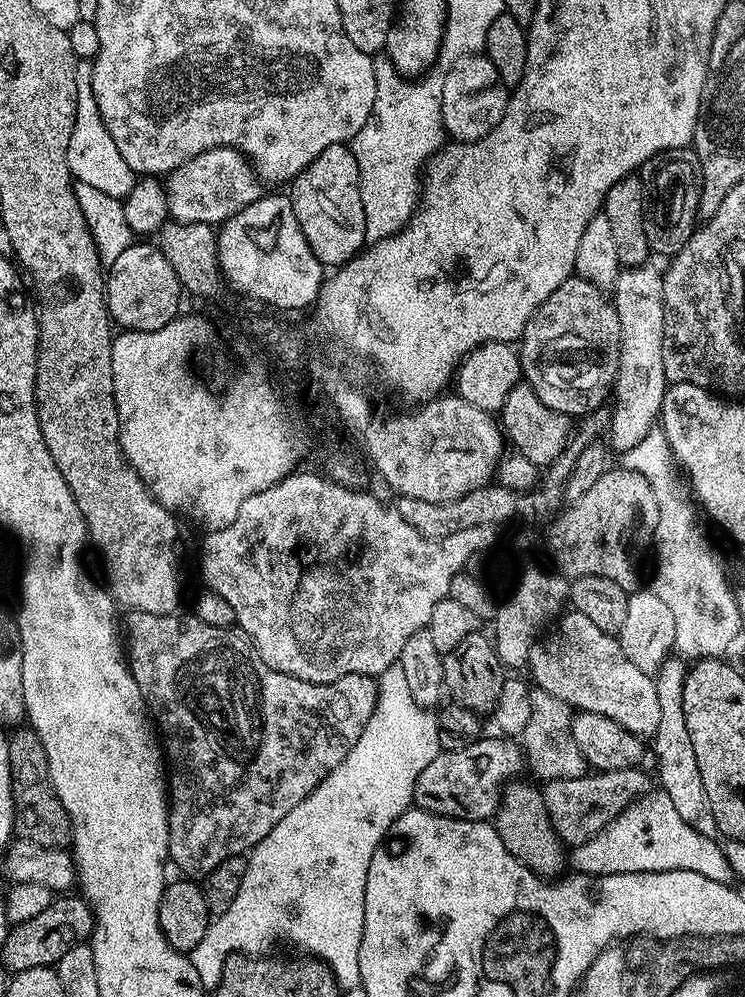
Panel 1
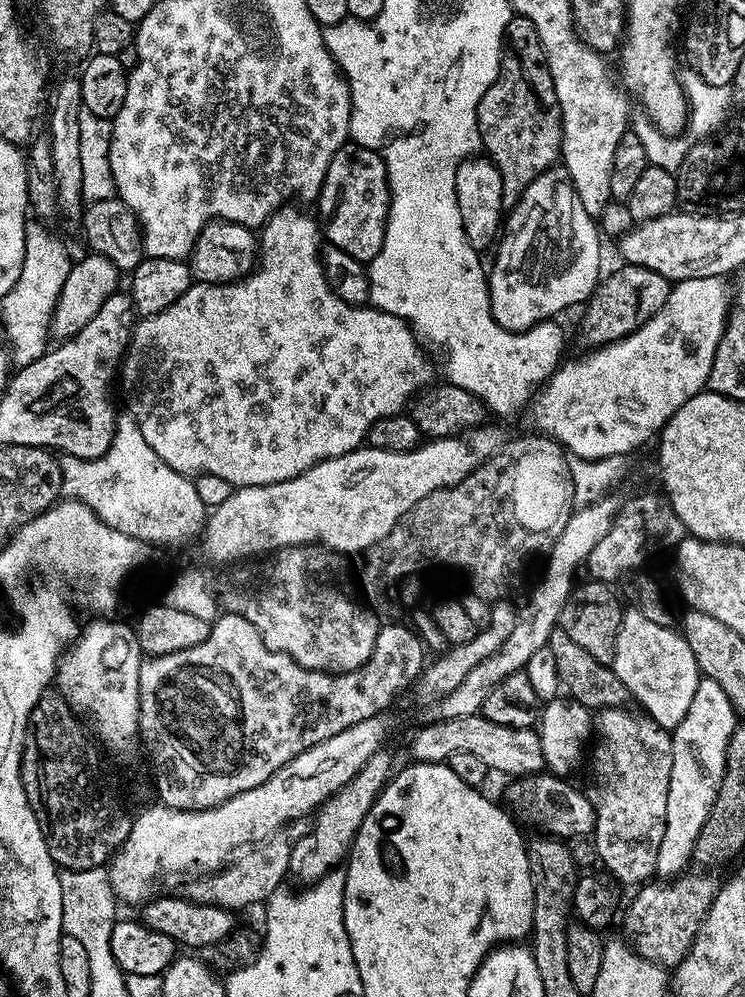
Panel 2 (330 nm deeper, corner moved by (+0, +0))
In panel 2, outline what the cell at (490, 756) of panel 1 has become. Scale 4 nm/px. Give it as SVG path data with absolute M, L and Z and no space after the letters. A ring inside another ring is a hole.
M524 774L509 783L512 785L508 788L507 807L514 813L515 819L525 825L533 824L541 833L557 838L591 837L596 826L596 815L592 809L591 799L585 793L583 796L574 785L567 784L570 782L563 776L540 775Z

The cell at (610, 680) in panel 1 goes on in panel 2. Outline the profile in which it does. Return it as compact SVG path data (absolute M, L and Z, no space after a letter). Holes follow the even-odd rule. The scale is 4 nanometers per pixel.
M621 706L618 708L601 708L594 716L594 743L591 745L590 754L592 750L592 792L590 791L590 799L592 802L592 809L596 815L596 826L594 829L594 841L596 840L596 856L602 863L608 867L608 872L616 880L621 880L624 884L632 884L631 886L640 886L645 882L651 881L656 876L656 862L658 860L658 846L662 846L662 834L666 830L666 790L670 790L670 762L672 761L672 738L669 729L658 726L658 722L654 722L643 711L635 710L636 712L627 712L627 707Z

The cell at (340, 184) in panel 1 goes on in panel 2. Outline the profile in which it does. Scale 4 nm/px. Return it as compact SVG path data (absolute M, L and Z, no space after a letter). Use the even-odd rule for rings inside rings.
M351 142L343 144L330 158L330 166L326 170L326 178L320 187L318 205L318 220L322 225L322 236L331 247L338 250L346 250L350 258L361 262L371 262L382 250L382 242L386 234L386 222L388 221L388 175L382 158L374 150L370 150L361 144Z

